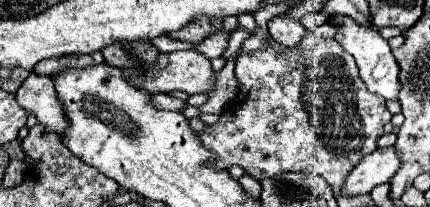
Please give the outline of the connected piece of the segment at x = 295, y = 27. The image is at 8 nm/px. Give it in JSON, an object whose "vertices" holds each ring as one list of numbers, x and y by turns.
{"vertices":[[277,16,277,18,271,18,269,24,269,34,273,40,293,48,301,42,303,34,305,34,305,26,299,22,299,20,293,20,289,16]]}

